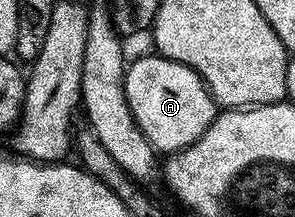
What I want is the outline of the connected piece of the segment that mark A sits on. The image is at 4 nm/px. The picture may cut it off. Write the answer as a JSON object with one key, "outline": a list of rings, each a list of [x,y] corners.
{"outline":[[[152,54],[126,65],[123,89],[127,105],[145,138],[159,154],[174,154],[197,142],[209,130],[217,105],[207,84],[189,66]]]}

